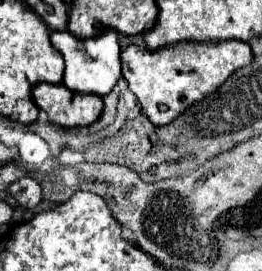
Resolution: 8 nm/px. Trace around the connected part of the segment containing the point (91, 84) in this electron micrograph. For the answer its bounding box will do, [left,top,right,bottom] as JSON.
[50,30,120,96]

